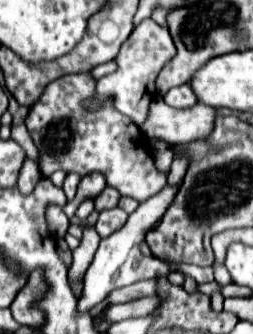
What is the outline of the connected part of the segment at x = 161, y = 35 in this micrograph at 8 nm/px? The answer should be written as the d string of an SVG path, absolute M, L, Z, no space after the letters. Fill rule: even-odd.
M145 18L131 32L127 42L121 46L121 52L115 58L119 64L117 72L97 80L95 96L103 98L103 100L111 98L115 110L129 116L137 126L141 126L145 122L147 112L149 112L149 104L155 96L155 78L161 72L163 64L169 62L173 56L175 56L175 46L173 46L173 40L169 36L169 30L159 26L157 22L153 22L151 18Z

